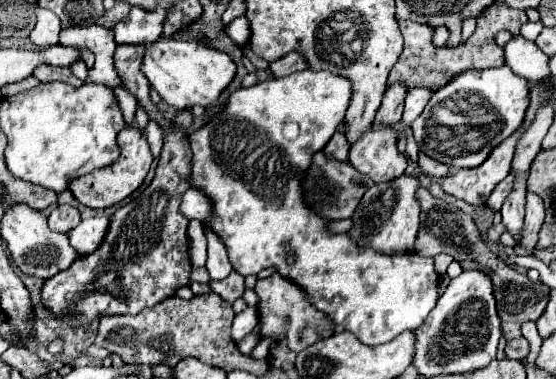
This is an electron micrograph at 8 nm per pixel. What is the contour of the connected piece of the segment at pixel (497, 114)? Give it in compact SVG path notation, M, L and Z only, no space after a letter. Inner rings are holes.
M501 65L495 69L469 69L433 93L433 97L427 103L427 107L423 109L423 113L411 123L411 131L413 131L413 137L419 143L421 151L427 153L431 159L441 161L449 167L469 167L471 169L471 167L481 165L501 141L505 141L509 135L513 135L521 127L527 107L529 107L529 81L515 75L507 65ZM463 103L467 103L465 115L469 115L469 121L465 125L453 129L453 137L447 141L429 139L429 135L427 135L429 119L427 117L431 117L433 111L441 109L441 107L453 113L453 107L463 105Z

